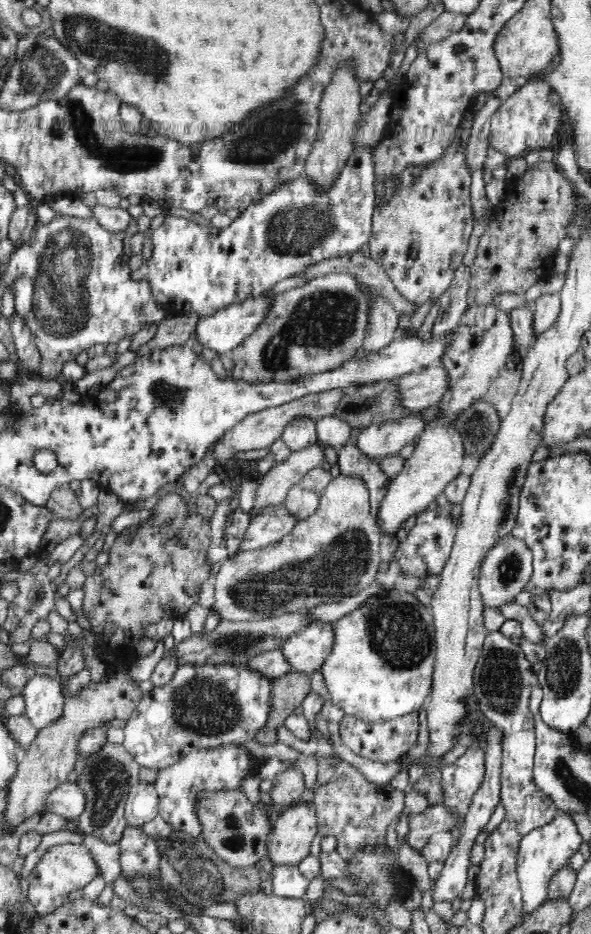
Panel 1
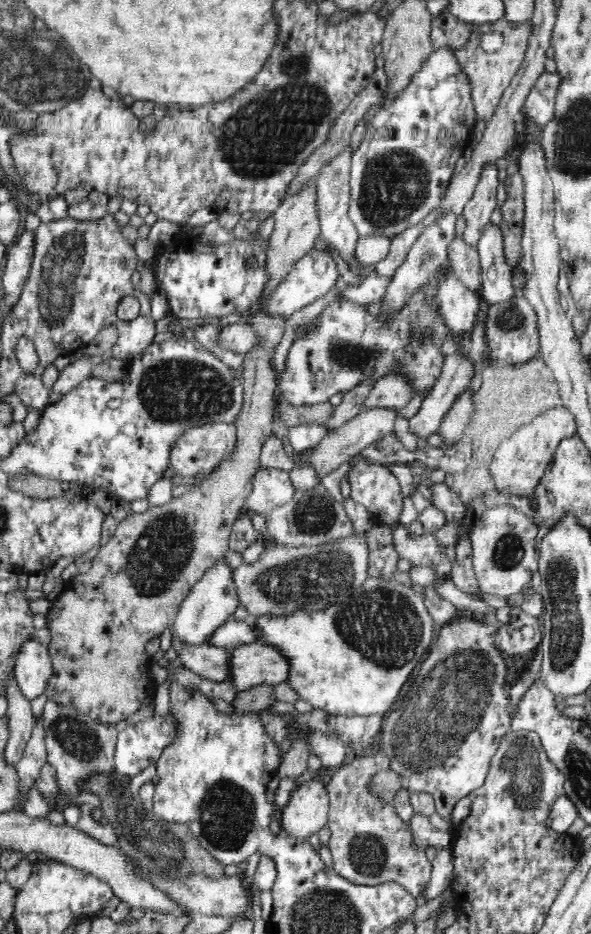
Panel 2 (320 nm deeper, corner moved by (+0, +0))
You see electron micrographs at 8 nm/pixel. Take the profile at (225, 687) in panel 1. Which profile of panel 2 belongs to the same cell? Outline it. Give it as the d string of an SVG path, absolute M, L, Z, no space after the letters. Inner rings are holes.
M150 718L141 720L138 724L130 724L124 731L117 732L117 742L114 748L115 770L125 777L133 777L156 763L163 754L164 748L170 744L174 734L174 726L170 720Z

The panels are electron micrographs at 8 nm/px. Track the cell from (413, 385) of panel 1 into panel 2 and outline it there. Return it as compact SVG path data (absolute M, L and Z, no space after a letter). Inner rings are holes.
M373 408L362 411L362 414L359 413L355 418L350 419L350 422L346 422L336 432L328 433L320 445L314 448L314 452L308 454L304 460L308 460L318 478L323 480L326 475L338 469L344 462L358 455L363 448L381 441L386 434L393 433L396 419L397 412L394 409Z

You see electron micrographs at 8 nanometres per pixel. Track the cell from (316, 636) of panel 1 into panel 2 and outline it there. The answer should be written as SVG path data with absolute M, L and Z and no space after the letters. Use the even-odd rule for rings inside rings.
M258 640L228 652L228 678L233 688L245 691L266 683L276 685L288 678L288 661L276 646Z

